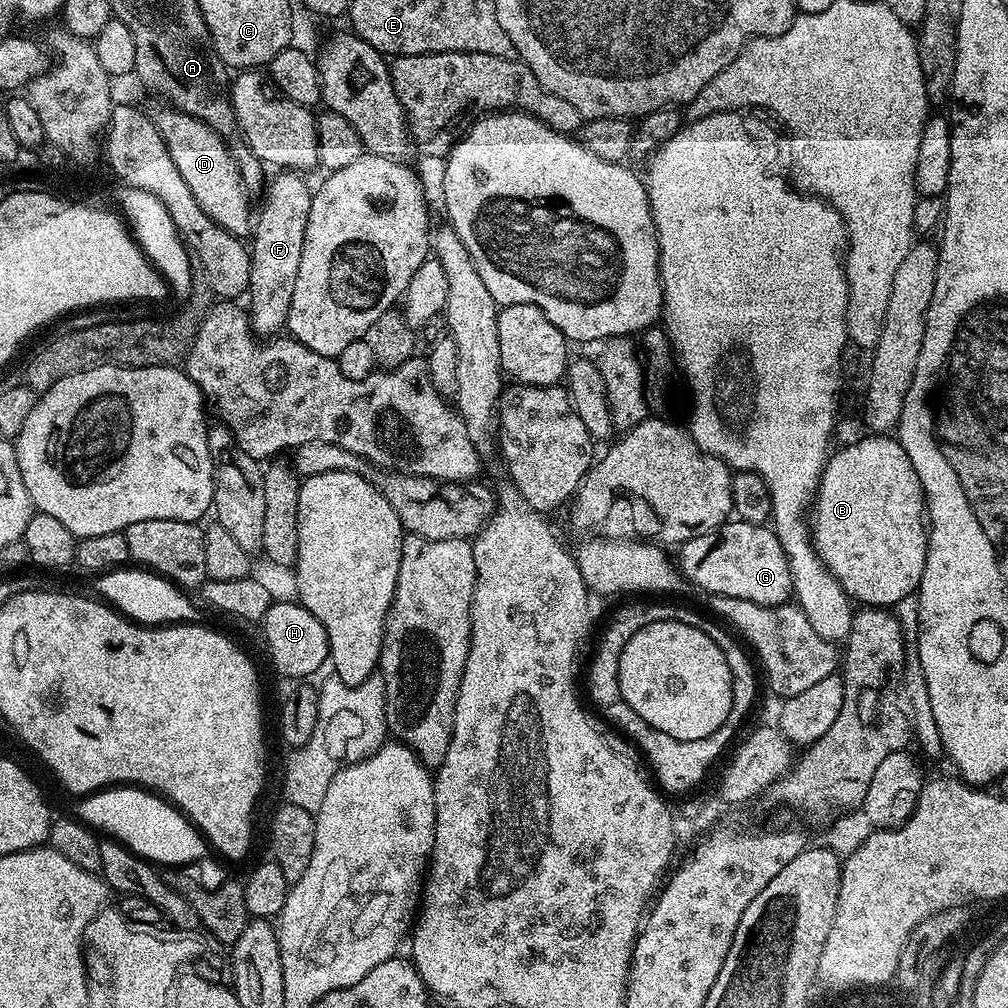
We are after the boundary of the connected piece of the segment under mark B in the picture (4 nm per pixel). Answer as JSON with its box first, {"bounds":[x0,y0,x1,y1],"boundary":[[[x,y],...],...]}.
{"bounds":[810,434,929,609],"boundary":[[[872,434],[876,436],[864,436],[861,440],[856,440],[853,444],[848,444],[845,448],[837,447],[835,451],[831,453],[828,457],[828,464],[824,467],[824,476],[820,480],[820,485],[816,488],[814,493],[814,499],[810,504],[810,512],[812,508],[812,520],[810,516],[810,535],[816,546],[816,553],[820,555],[820,561],[824,563],[826,567],[830,570],[830,574],[834,574],[834,578],[838,578],[838,582],[842,586],[842,590],[846,590],[846,594],[850,597],[857,605],[867,606],[869,608],[887,608],[891,609],[893,606],[898,605],[904,598],[907,596],[913,595],[919,589],[920,579],[922,578],[922,574],[924,573],[924,567],[926,566],[926,554],[928,553],[928,533],[929,529],[926,527],[926,501],[924,498],[924,489],[920,487],[920,479],[918,478],[918,474],[914,470],[914,466],[910,462],[910,458],[906,454],[906,450],[902,445],[900,445],[899,439],[895,435],[892,434]]]}

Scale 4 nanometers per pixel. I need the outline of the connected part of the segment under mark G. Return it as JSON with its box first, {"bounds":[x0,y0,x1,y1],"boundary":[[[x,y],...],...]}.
{"bounds":[678,518,793,604],"boundary":[[[739,518],[729,519],[715,528],[713,532],[702,534],[698,538],[690,538],[679,545],[680,560],[678,568],[683,579],[697,584],[702,591],[712,596],[729,596],[735,600],[749,600],[755,604],[787,604],[793,595],[792,575],[788,556],[782,550],[782,542],[775,531],[764,524],[751,524]]]}

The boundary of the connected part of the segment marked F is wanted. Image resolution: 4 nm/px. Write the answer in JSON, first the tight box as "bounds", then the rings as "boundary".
{"bounds":[246,170,313,338],"boundary":[[[280,170],[277,176],[267,181],[268,193],[264,196],[264,205],[258,208],[254,220],[254,231],[250,236],[250,282],[246,293],[246,311],[250,317],[252,331],[257,337],[268,338],[279,328],[283,329],[288,323],[290,302],[294,298],[294,282],[298,279],[298,265],[302,262],[302,246],[306,238],[306,222],[312,205],[313,189],[303,180],[301,173],[296,170]]]}

